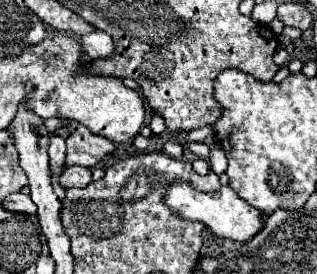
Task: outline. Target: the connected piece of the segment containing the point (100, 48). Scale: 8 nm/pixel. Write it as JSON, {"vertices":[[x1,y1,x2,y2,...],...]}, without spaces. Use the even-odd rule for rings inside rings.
{"vertices":[[91,30,89,34,83,34,81,46,87,52,87,56,91,56,93,60,103,58,103,56,111,56,113,50,115,50,111,36,103,30]]}

